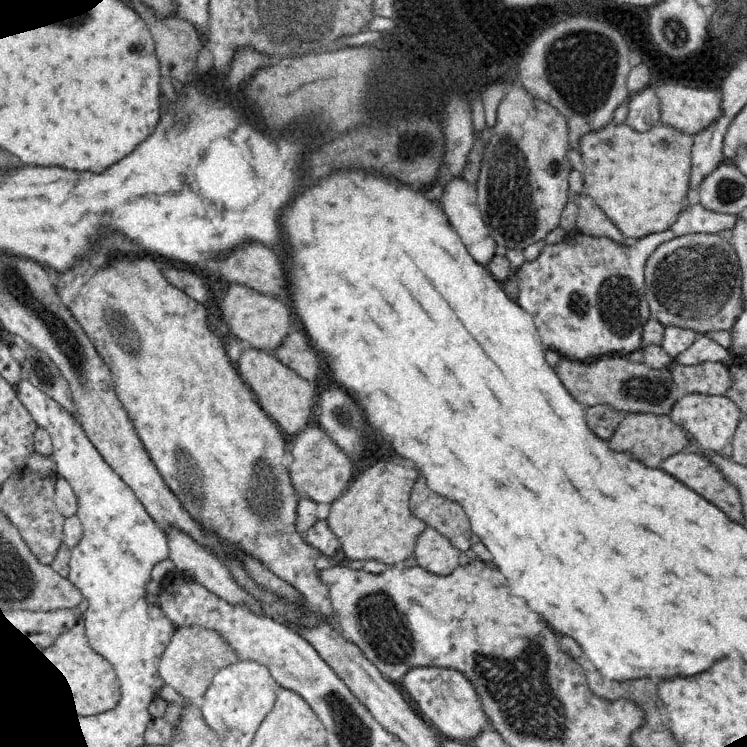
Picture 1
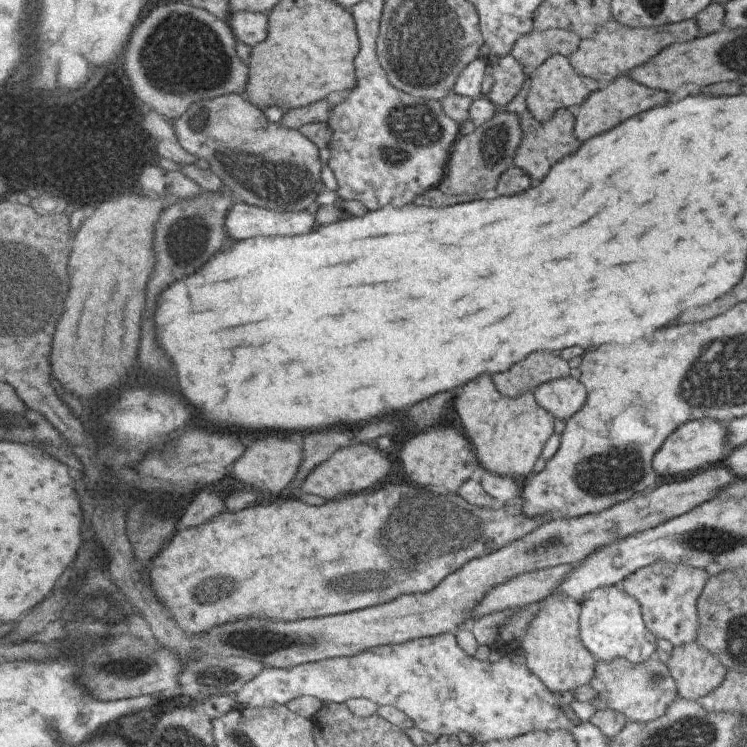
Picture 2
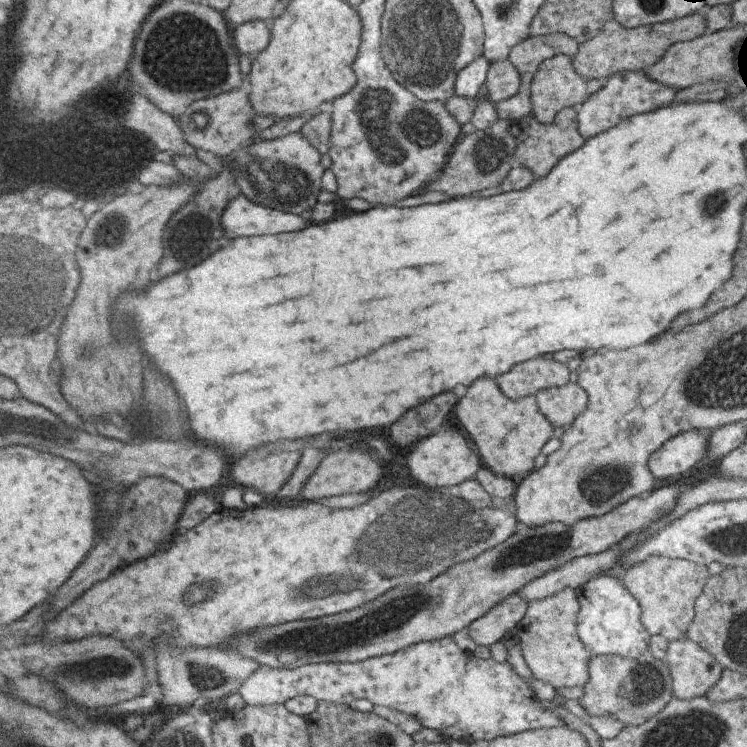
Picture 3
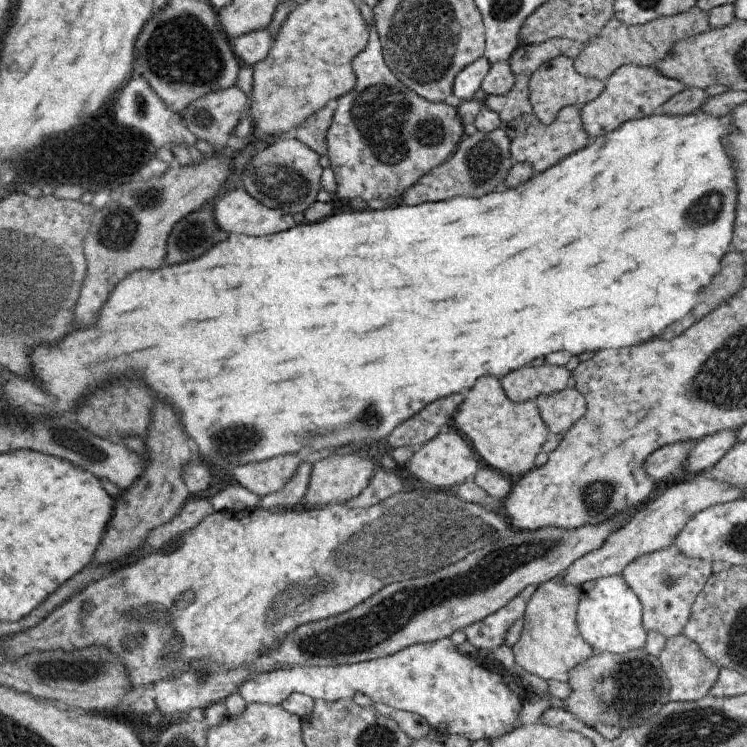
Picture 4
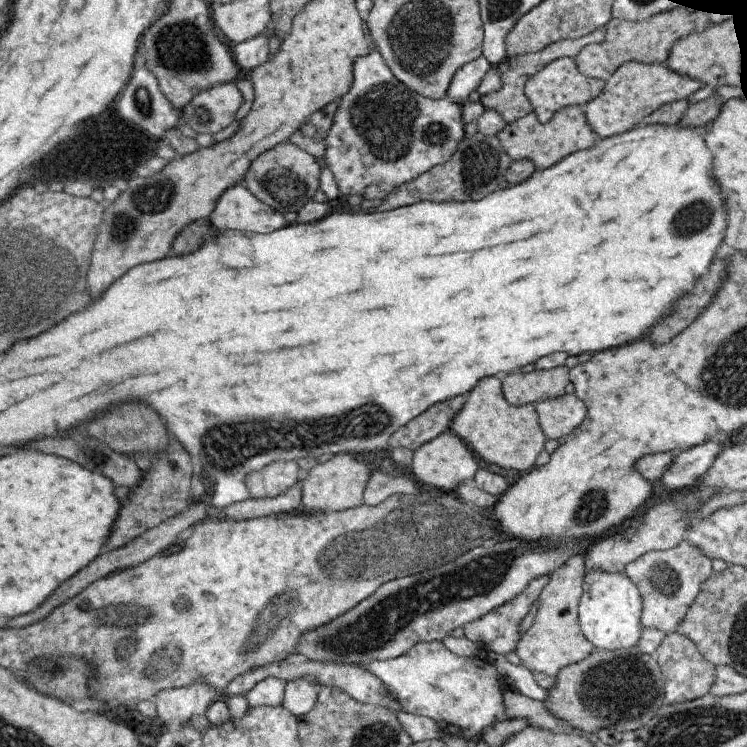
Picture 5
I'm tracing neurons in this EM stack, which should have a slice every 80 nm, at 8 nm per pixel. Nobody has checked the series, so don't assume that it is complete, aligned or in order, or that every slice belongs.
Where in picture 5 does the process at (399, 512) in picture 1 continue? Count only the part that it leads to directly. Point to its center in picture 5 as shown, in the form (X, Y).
(510, 437)

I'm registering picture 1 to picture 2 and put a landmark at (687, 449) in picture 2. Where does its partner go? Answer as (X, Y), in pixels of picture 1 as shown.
(434, 690)

